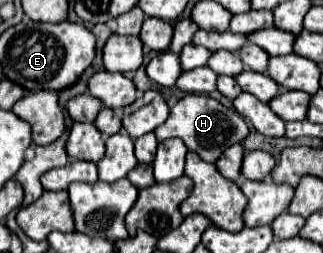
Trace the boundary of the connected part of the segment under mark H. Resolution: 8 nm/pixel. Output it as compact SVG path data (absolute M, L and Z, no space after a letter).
M186 95L170 109L170 117L154 133L158 141L180 137L188 151L196 151L204 161L214 163L224 151L224 147L242 143L242 139L248 135L248 125L234 109L224 107L222 103L208 95Z

